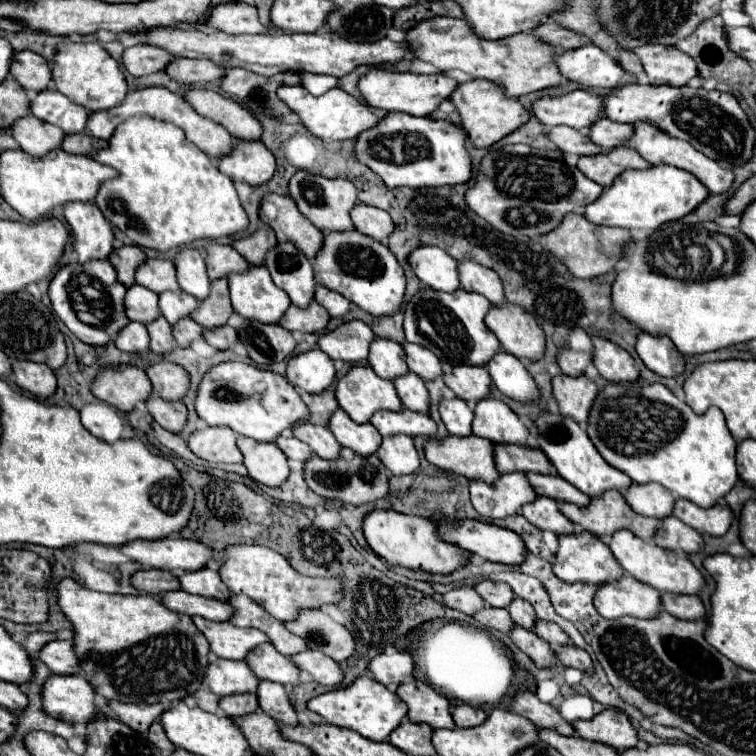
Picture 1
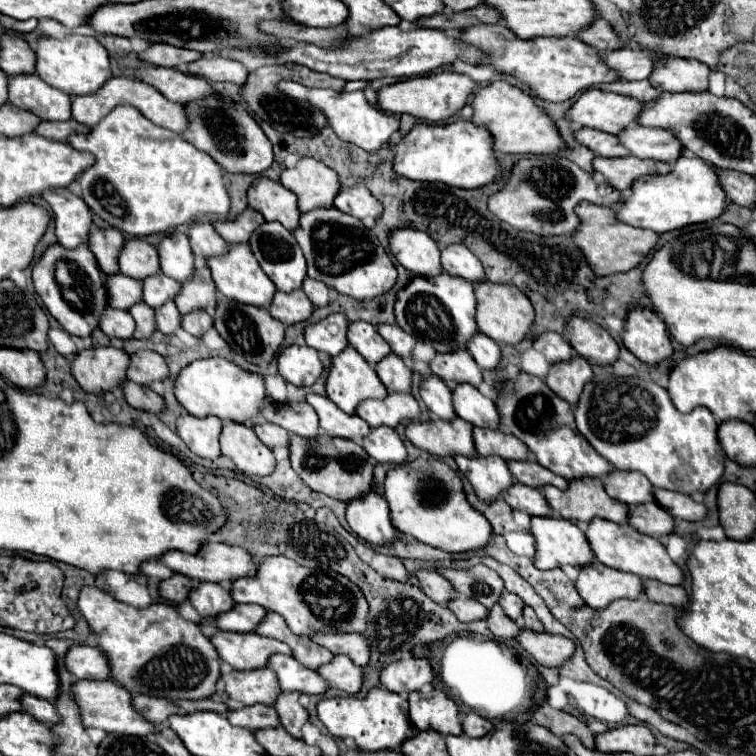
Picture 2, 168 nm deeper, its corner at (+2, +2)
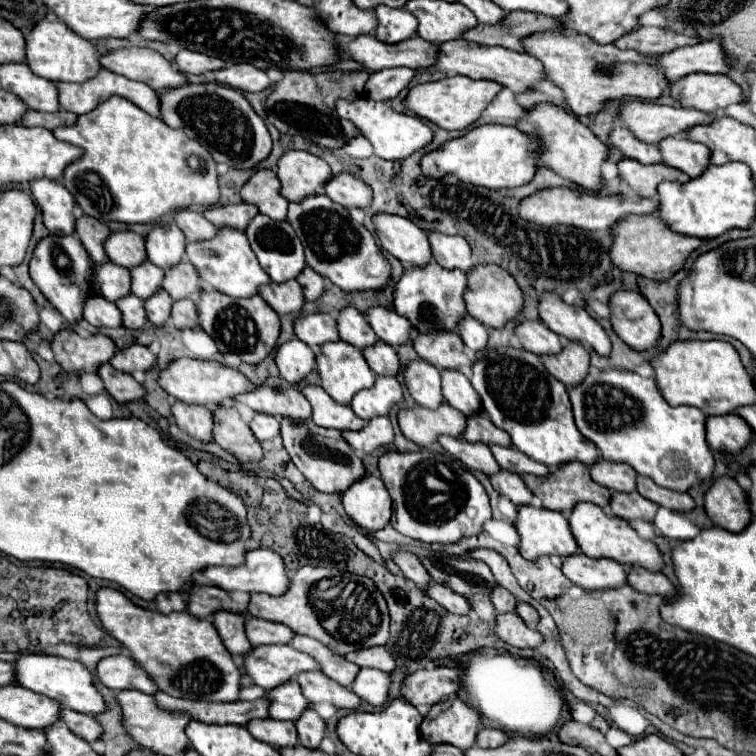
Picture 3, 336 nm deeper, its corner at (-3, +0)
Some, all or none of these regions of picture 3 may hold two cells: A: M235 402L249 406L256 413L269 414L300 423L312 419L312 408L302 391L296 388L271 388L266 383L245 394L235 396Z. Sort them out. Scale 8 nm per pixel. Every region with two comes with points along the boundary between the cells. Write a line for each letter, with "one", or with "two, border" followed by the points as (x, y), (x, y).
A: one

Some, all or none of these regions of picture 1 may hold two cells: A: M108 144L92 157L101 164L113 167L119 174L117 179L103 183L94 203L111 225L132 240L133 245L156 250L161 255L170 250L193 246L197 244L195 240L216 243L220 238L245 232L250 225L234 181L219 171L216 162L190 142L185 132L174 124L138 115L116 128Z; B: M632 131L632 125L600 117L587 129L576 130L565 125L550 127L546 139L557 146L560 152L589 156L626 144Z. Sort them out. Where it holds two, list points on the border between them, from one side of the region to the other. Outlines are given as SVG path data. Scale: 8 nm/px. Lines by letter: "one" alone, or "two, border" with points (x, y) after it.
A: one
B: two, border (586, 129), (588, 137), (604, 150)

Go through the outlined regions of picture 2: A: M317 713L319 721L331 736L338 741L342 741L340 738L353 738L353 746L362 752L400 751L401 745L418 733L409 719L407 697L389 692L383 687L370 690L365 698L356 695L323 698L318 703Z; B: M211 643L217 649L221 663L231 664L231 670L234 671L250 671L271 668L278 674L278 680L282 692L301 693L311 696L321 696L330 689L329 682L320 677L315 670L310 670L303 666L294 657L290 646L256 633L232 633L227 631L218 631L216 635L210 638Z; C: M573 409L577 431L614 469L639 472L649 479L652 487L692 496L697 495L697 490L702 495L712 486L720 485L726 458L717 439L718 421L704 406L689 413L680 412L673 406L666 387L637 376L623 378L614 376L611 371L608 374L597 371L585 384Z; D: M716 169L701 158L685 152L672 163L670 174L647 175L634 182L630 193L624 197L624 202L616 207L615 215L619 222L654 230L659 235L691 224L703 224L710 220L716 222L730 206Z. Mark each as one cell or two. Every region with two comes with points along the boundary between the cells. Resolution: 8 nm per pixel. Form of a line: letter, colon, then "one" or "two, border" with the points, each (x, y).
A: one
B: two, border (293, 657), (276, 653), (267, 663), (268, 666)
C: one
D: one

